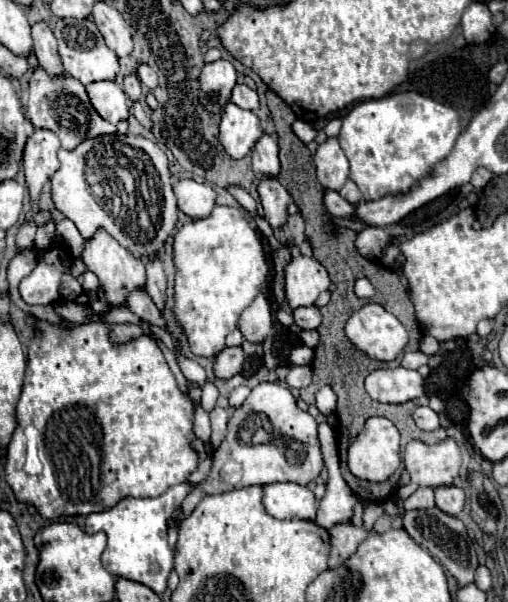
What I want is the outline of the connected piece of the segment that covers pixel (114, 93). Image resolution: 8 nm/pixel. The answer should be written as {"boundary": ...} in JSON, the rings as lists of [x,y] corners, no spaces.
{"boundary":[[[93,81],[87,85],[87,95],[95,111],[109,123],[117,125],[129,117],[129,99],[115,81]]]}

